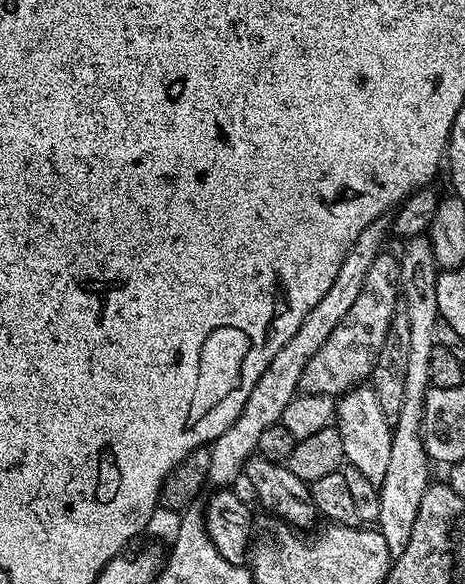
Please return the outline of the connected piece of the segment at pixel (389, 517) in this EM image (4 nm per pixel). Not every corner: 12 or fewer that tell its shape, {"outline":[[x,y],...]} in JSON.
{"outline":[[426,234],[402,244],[405,405],[393,425],[377,530],[405,553],[432,482],[423,406],[441,322]]}

